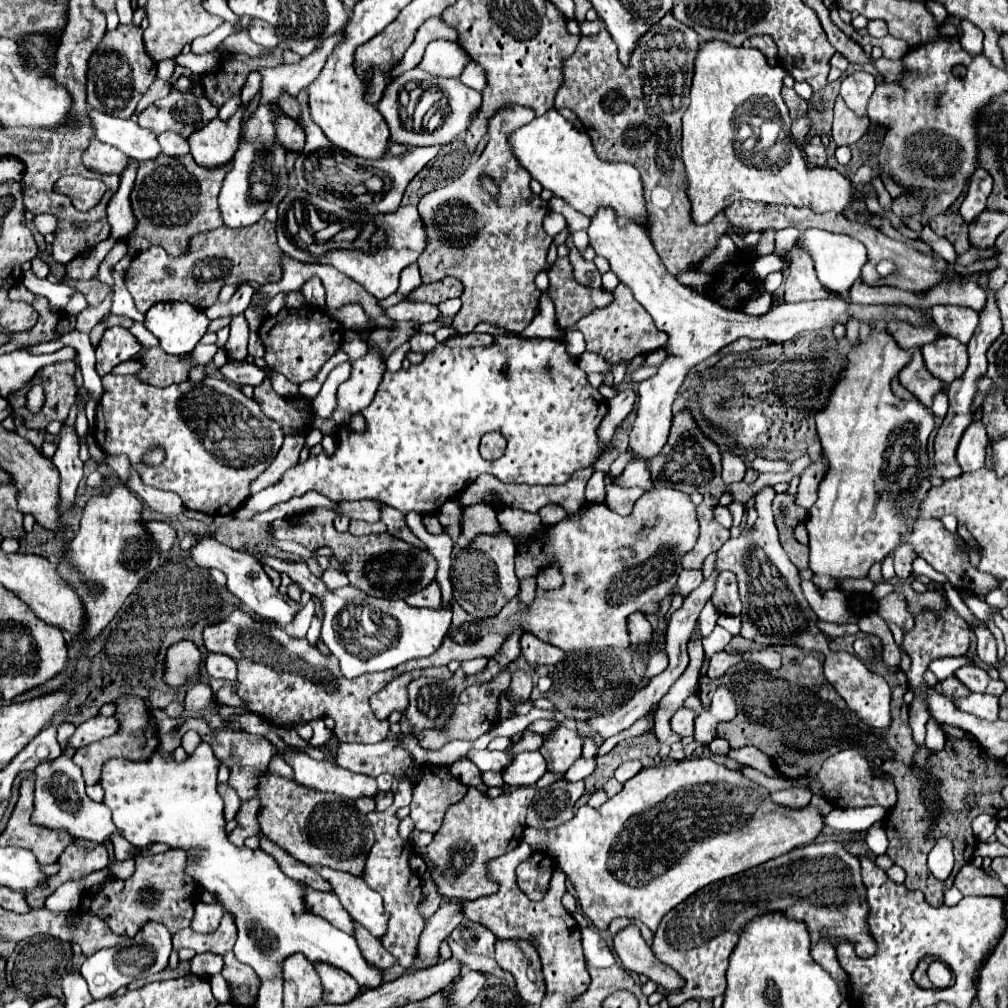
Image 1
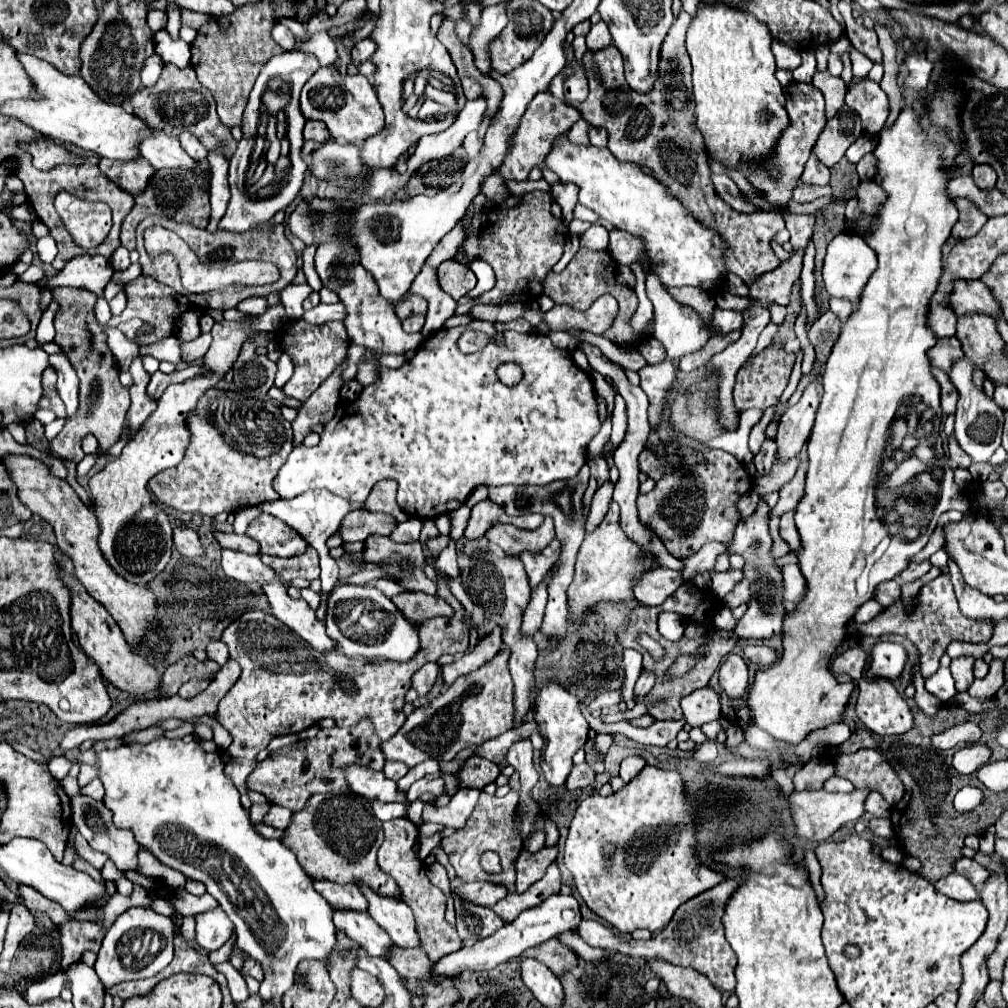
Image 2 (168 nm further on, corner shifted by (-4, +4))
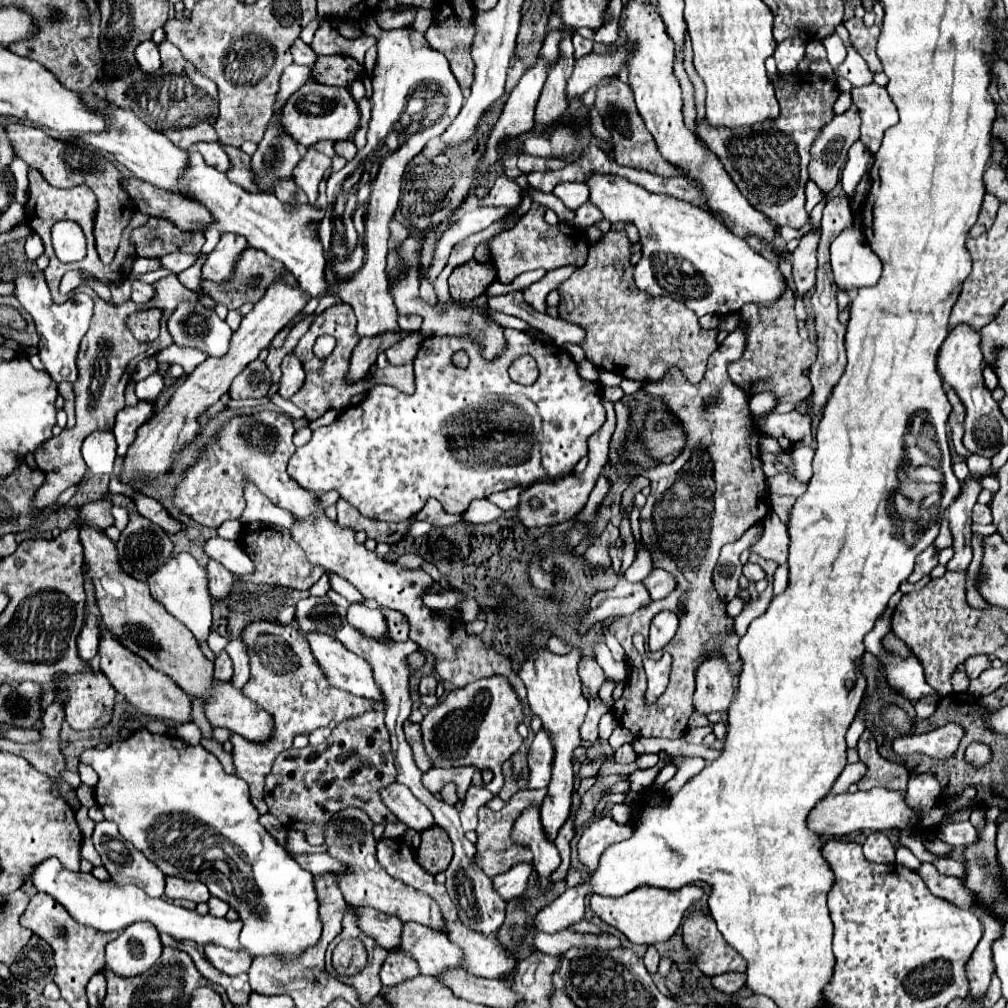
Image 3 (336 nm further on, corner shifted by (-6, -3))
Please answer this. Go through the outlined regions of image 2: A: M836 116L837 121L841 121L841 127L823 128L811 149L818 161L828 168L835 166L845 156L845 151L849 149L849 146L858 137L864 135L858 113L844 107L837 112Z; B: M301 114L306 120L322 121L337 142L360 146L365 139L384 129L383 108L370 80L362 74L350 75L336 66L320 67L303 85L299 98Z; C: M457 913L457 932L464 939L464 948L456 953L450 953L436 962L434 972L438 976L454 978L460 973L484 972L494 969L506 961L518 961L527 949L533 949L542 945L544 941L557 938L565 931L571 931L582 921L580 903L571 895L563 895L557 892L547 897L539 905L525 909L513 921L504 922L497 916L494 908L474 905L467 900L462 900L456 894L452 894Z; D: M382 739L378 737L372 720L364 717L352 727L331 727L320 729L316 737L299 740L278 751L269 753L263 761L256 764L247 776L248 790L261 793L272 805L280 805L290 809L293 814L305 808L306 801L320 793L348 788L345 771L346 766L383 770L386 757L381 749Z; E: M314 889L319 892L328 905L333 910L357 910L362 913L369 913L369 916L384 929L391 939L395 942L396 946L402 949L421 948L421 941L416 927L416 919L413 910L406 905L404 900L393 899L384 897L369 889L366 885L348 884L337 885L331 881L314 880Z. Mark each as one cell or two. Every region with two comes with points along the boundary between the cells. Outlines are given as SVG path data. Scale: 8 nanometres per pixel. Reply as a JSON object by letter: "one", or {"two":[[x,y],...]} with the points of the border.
{"A":"one","B":"one","C":{"two":[[504,922],[491,934],[472,943],[464,944]]},"D":"one","E":{"two":[[359,885],[360,891],[367,902],[368,911]]}}

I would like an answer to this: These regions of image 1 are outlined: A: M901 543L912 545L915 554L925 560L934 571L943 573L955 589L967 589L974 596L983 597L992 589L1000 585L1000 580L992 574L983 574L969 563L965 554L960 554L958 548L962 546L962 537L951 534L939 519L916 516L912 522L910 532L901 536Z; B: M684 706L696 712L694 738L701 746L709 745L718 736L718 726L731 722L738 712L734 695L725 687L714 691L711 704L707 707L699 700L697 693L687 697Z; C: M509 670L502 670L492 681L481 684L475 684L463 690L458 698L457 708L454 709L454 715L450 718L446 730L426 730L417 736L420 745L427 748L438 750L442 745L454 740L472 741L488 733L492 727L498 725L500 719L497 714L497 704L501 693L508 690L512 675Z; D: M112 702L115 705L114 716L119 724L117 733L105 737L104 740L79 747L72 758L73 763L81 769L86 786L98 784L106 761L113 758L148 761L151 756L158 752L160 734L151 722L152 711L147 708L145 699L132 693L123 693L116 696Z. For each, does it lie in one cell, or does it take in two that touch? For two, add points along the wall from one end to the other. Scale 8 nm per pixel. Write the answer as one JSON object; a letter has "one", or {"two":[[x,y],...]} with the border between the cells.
{"A":"one","B":"one","C":"one","D":"one"}

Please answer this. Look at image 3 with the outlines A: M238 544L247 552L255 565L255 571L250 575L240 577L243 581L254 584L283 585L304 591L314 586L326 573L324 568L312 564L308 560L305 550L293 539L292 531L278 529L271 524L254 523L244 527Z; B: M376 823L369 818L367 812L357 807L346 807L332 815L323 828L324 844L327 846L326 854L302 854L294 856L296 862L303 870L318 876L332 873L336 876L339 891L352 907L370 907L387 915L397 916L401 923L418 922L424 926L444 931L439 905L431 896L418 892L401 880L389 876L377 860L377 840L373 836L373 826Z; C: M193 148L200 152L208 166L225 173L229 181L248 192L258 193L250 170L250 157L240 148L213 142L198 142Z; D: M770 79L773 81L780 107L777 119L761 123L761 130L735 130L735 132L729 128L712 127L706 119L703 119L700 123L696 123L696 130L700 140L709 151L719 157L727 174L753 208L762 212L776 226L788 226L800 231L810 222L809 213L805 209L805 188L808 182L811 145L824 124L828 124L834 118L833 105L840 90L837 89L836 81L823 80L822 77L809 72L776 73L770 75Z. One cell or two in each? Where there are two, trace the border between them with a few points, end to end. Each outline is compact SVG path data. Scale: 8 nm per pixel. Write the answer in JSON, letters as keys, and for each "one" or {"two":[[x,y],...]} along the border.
{"A":"one","B":{"two":[[326,852],[343,867],[342,870],[336,871],[333,874]]},"C":{"two":[[222,145],[221,147],[229,161],[229,166],[225,172]]},"D":"one"}

